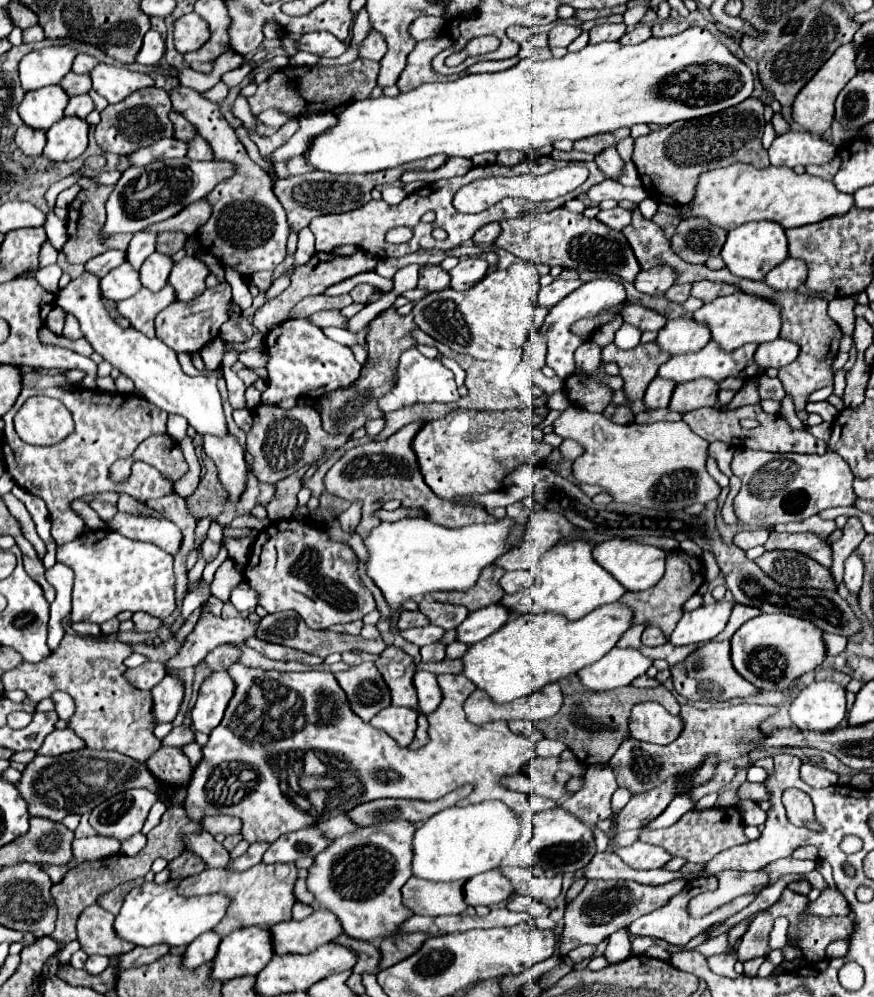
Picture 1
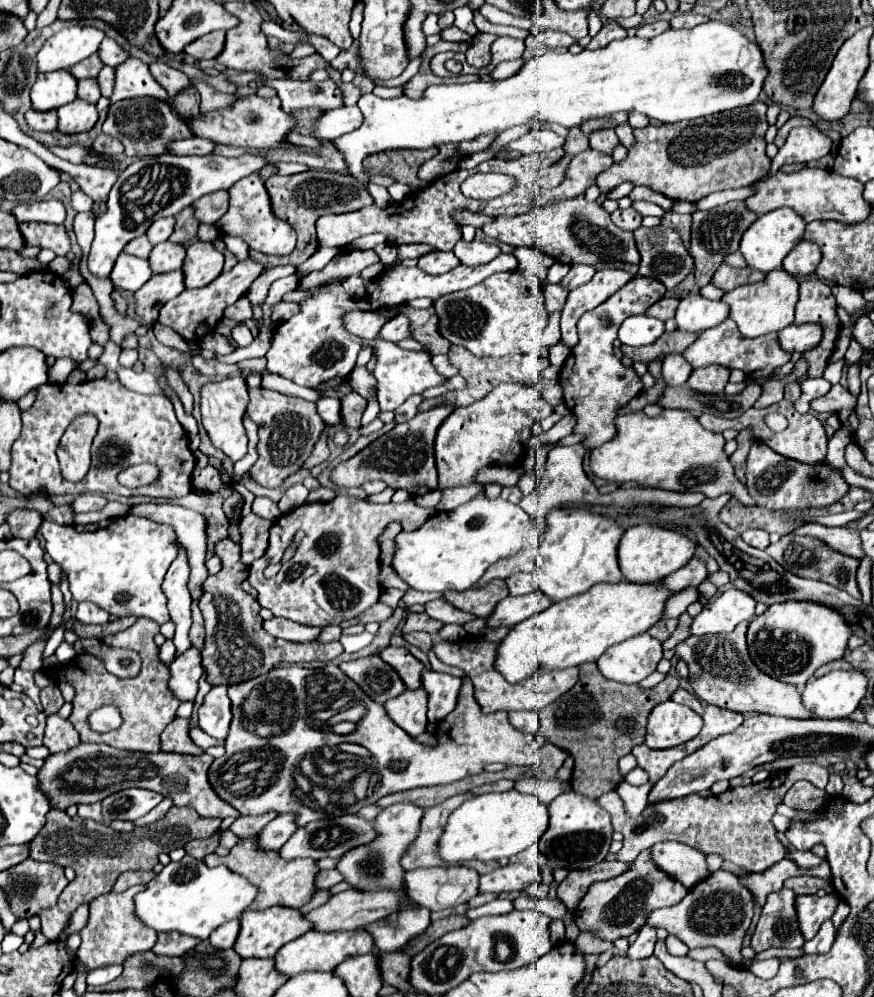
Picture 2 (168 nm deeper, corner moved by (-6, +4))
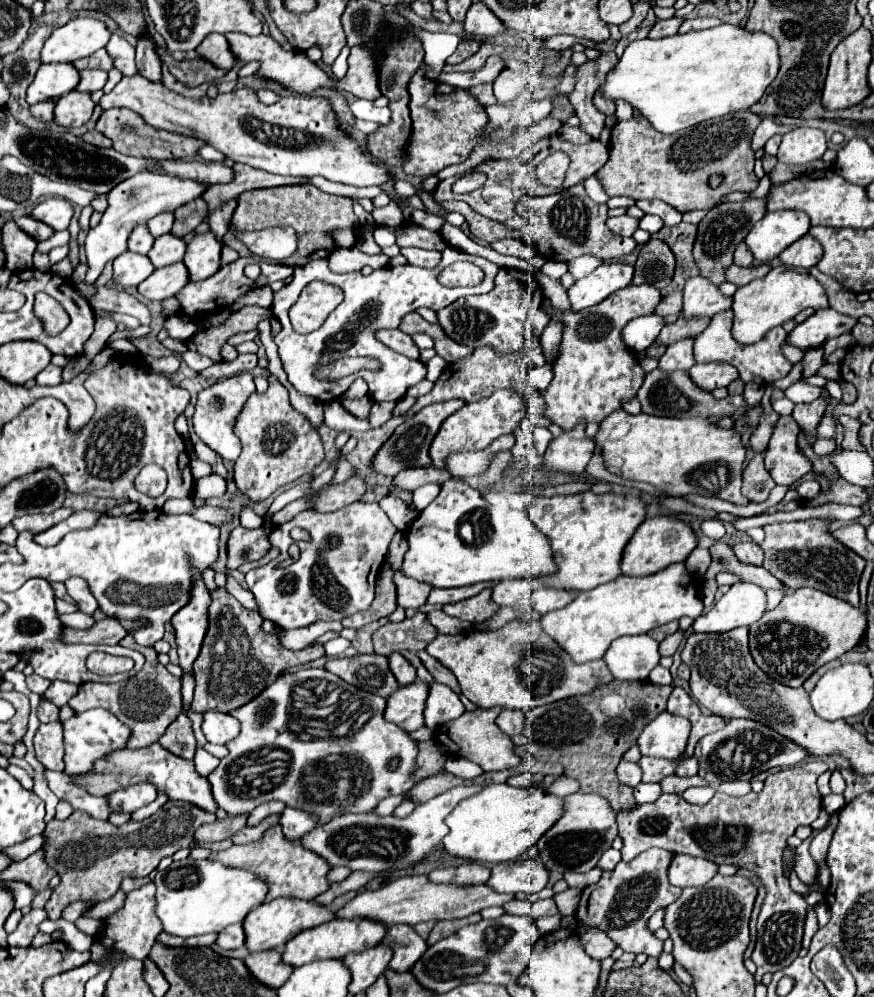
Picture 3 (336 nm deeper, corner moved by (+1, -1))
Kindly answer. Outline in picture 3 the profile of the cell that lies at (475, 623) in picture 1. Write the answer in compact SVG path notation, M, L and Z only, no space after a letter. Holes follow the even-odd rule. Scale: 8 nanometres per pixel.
M540 587L532 593L528 605L530 609L538 611L538 613L548 613L548 611L554 611L554 609L562 609L566 607L568 603L572 603L576 597L574 591L570 589L554 589L554 587Z

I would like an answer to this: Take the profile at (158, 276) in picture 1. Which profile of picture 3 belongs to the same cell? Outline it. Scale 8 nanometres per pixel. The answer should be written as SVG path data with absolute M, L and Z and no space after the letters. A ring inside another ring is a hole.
M166 233L166 235L160 235L156 239L156 243L150 249L148 257L150 257L150 261L152 261L154 267L166 267L166 265L182 261L184 251L186 251L184 239L172 235L172 233Z

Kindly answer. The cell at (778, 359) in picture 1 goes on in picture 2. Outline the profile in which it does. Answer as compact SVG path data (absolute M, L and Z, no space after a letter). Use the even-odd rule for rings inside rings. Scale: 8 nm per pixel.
M791 324L783 328L779 334L779 346L793 354L793 352L807 352L815 348L821 340L821 328L815 324Z

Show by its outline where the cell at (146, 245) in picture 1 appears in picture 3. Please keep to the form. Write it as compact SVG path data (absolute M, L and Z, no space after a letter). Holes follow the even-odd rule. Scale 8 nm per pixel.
M164 211L164 213L158 213L156 217L152 217L152 219L148 221L148 227L152 229L154 237L160 237L160 235L164 235L164 233L170 233L172 223L174 223L174 213Z

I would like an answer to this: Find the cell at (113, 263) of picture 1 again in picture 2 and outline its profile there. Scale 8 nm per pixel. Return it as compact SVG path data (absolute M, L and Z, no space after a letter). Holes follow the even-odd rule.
M139 236L135 240L131 240L125 248L123 248L123 254L131 254L131 256L139 256L139 258L147 258L149 252L151 252L151 244L147 240L147 236Z

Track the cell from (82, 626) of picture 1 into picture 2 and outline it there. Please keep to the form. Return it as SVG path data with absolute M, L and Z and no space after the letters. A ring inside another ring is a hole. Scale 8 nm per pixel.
M81 602L79 608L77 608L75 618L77 618L81 624L107 624L107 622L109 622L109 614L103 612L101 608L97 608L97 606L91 604L91 602Z

